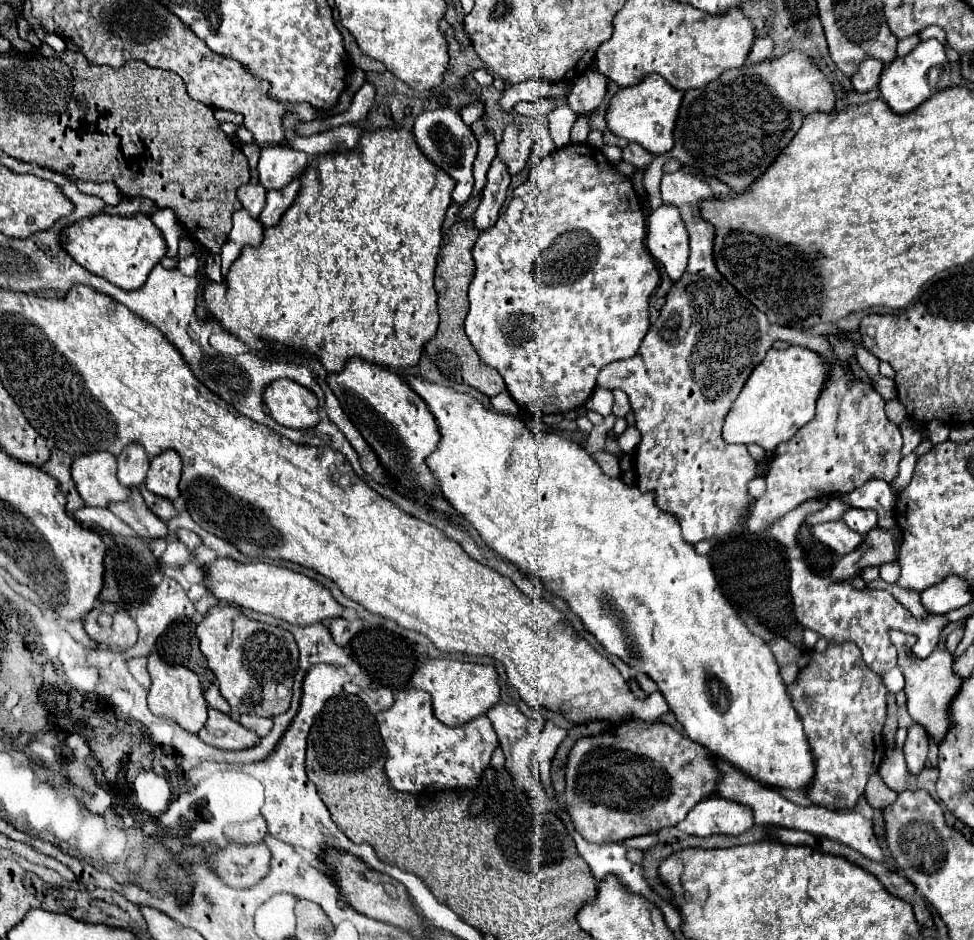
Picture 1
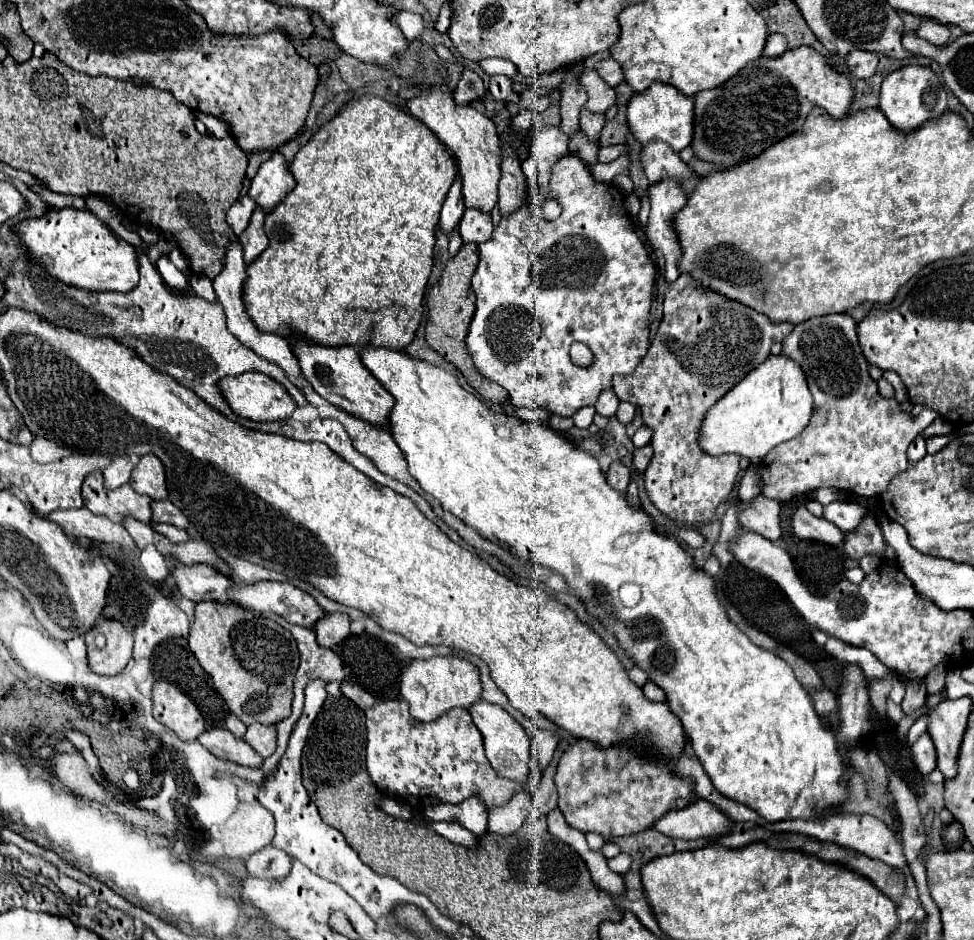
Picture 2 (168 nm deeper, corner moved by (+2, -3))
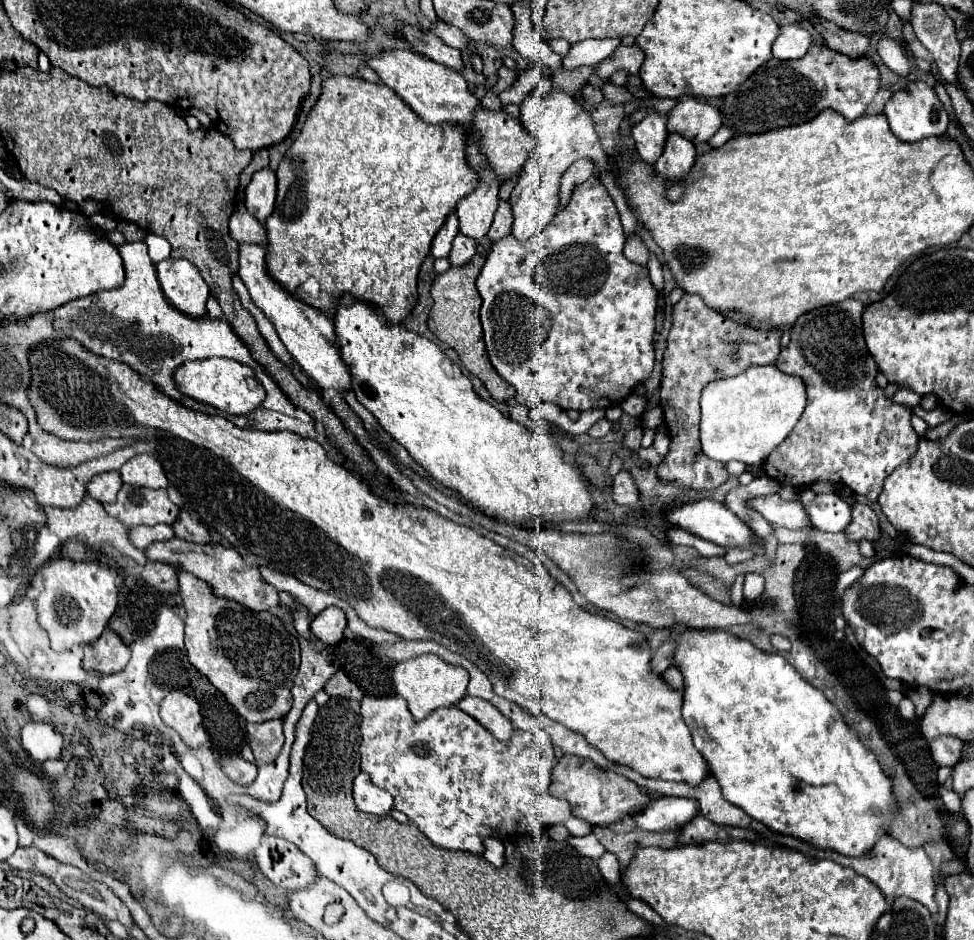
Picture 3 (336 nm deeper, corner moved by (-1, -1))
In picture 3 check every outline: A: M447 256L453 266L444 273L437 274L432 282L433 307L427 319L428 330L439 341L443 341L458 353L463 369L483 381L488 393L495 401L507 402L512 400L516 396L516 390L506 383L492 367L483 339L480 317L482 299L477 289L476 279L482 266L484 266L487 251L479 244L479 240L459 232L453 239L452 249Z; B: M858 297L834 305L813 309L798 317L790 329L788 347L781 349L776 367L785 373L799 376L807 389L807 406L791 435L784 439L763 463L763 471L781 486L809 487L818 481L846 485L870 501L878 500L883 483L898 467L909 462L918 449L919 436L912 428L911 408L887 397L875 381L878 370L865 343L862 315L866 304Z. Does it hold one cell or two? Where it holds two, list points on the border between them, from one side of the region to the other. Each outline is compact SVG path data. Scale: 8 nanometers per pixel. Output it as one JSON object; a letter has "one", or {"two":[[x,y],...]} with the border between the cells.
{"A":{"two":[[478,243],[474,254],[466,262],[453,266]]},"B":"one"}

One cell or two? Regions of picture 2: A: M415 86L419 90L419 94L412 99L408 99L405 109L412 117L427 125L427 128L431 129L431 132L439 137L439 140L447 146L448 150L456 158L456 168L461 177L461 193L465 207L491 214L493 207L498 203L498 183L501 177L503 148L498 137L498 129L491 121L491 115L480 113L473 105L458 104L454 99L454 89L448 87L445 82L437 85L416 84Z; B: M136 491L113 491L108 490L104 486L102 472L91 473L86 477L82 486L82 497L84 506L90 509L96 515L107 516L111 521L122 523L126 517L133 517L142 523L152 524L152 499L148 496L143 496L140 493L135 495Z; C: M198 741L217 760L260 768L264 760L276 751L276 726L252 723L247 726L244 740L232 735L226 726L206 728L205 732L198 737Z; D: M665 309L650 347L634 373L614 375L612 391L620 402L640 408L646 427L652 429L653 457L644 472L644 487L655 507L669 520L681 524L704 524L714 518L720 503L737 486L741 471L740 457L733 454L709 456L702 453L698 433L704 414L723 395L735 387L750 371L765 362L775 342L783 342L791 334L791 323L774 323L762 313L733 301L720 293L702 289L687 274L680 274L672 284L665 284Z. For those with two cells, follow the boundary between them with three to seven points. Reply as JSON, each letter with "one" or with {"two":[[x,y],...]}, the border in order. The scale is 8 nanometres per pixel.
{"A":"one","B":"one","C":{"two":[[244,739],[254,750],[263,760]]},"D":"one"}

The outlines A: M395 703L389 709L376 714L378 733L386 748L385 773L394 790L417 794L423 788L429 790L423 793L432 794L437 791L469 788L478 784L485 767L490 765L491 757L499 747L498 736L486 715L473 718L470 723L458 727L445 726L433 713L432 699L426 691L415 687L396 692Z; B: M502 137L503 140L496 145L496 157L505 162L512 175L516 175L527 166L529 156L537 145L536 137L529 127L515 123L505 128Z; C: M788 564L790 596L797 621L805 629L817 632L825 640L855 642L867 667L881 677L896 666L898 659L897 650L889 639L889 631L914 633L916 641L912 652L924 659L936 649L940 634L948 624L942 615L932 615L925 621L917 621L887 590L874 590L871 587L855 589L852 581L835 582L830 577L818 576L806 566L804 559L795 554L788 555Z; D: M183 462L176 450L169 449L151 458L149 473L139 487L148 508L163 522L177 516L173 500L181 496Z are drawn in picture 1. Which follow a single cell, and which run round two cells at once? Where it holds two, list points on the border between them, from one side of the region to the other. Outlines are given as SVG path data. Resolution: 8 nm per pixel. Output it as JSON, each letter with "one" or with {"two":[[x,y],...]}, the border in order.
{"A":"one","B":"one","C":"one","D":{"two":[[144,483],[147,488],[158,495],[171,500]]}}

